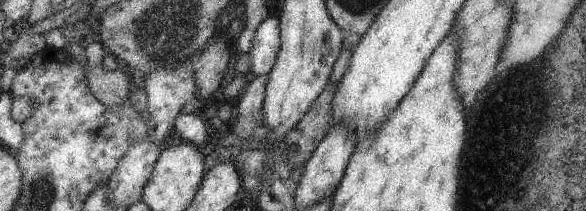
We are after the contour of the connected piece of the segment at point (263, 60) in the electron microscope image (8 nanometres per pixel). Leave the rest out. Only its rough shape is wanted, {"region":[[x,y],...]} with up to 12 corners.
{"region":[[268,17],[252,40],[250,71],[268,75],[281,47],[278,17]]}

